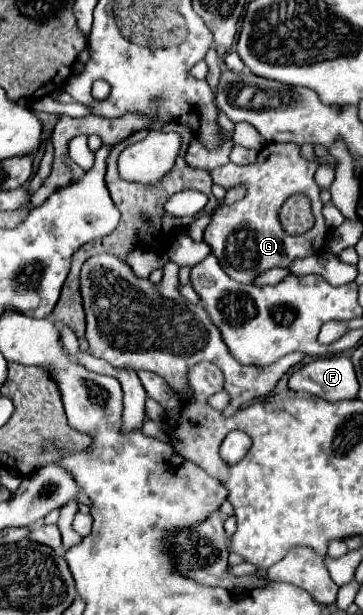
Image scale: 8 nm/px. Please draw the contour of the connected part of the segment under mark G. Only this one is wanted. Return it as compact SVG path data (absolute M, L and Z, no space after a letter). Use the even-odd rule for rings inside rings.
M269 143L259 151L257 161L251 165L241 167L227 163L219 169L219 175L211 171L213 183L221 185L223 189L237 185L247 187L245 197L233 205L221 205L215 211L209 227L203 231L203 241L209 243L211 253L219 259L219 265L231 279L251 285L263 271L271 267L289 267L295 259L319 255L325 251L329 229L321 215L323 203L319 199L319 187L313 179L317 165L319 163L315 161L305 161L299 155L299 147L295 143ZM297 193L303 193L311 199L315 225L303 235L289 235L281 227L279 209L291 195Z

